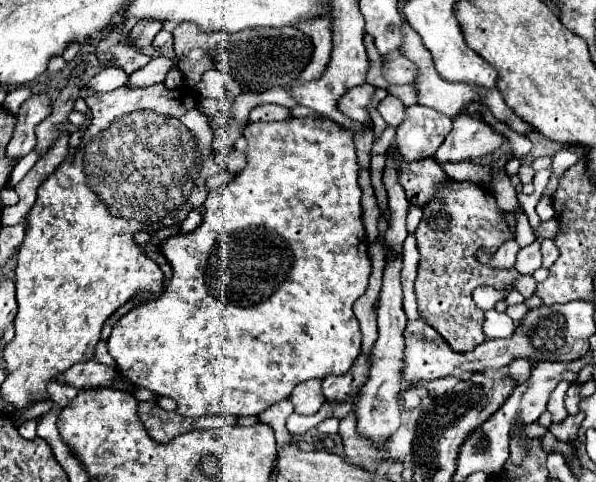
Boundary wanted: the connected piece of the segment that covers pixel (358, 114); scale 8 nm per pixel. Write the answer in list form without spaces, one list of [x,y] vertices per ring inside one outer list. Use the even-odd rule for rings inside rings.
[[[362,84],[360,88],[352,88],[344,94],[344,98],[340,100],[340,110],[346,116],[352,116],[354,120],[360,120],[364,124],[370,122],[370,112],[368,106],[374,98],[376,88],[372,84]]]

